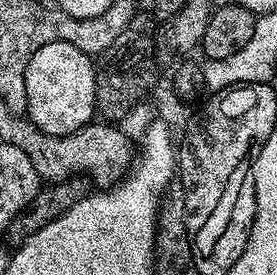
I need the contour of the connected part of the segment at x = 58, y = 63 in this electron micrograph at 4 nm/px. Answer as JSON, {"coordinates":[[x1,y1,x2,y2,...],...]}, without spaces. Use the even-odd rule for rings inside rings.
{"coordinates":[[67,42,44,44,26,69,26,114,46,134,64,136,90,125,96,114,95,63,91,55]]}

